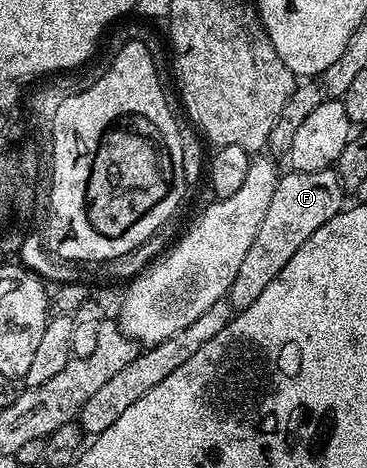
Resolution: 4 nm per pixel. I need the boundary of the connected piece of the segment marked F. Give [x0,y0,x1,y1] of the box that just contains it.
[227,169,346,311]

